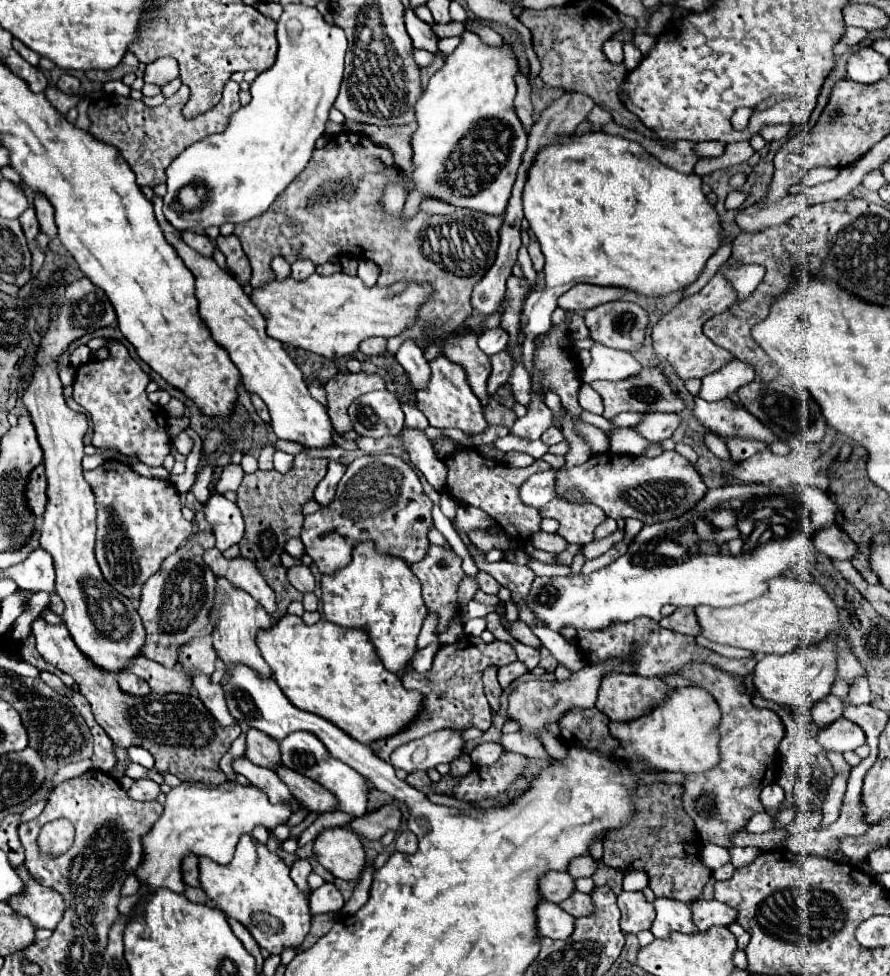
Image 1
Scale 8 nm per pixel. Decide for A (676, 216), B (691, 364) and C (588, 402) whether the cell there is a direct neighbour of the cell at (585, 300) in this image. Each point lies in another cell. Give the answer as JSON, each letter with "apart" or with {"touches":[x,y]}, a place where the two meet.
{"A":{"touches":[595,285]},"B":"apart","C":"apart"}

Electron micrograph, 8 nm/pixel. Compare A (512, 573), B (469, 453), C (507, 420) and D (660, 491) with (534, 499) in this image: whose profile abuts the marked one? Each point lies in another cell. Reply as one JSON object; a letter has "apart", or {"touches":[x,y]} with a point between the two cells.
{"A":"apart","B":{"touches":[525,482]},"C":"apart","D":{"touches":[554,484]}}

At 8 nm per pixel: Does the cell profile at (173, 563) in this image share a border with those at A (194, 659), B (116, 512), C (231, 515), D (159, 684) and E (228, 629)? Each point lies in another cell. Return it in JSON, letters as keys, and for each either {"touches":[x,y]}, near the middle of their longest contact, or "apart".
{"A":{"touches":[186,642]},"B":{"touches":[163,560]},"C":{"touches":[214,536]},"D":{"touches":[159,662]},"E":{"touches":[213,607]}}

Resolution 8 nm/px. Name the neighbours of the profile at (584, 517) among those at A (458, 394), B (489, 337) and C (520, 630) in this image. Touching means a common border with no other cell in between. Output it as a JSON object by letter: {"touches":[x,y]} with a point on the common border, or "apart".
{"A":"apart","B":"apart","C":"apart"}

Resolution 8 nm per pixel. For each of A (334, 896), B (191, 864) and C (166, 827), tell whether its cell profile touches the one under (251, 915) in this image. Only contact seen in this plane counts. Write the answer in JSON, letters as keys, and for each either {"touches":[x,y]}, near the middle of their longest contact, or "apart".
{"A":{"touches":[309,905]},"B":{"touches":[199,873]},"C":{"touches":[233,852]}}

